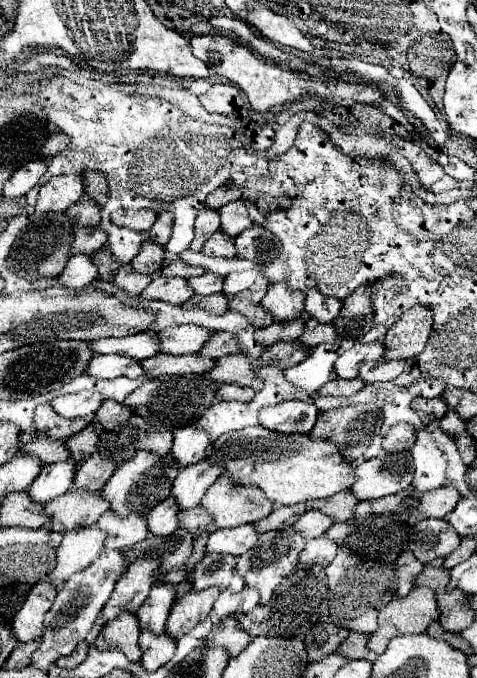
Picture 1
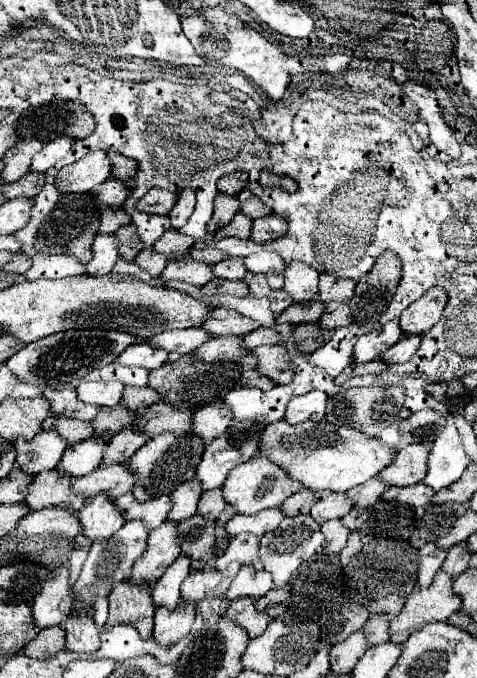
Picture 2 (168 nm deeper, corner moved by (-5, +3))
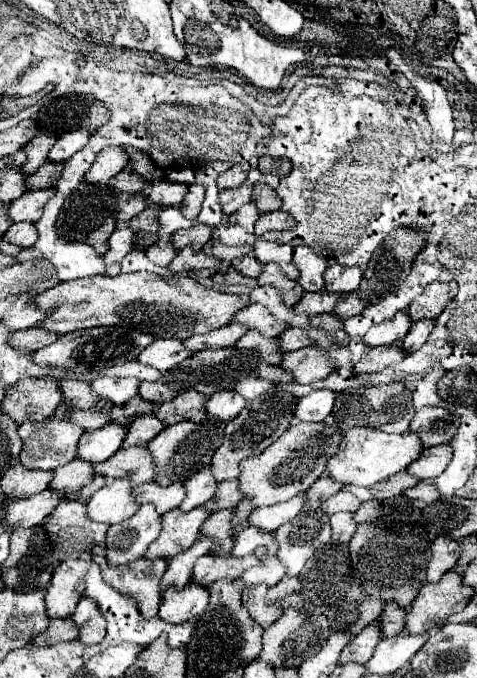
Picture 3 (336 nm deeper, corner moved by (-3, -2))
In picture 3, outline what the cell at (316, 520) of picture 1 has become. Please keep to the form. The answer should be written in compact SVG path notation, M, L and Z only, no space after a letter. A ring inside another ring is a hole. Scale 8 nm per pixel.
M342 489L342 491L338 491L336 495L332 495L330 499L326 499L322 503L322 511L326 515L334 515L338 511L350 511L350 513L354 513L354 511L358 511L360 505L362 505L362 501L354 493L350 493L348 489Z

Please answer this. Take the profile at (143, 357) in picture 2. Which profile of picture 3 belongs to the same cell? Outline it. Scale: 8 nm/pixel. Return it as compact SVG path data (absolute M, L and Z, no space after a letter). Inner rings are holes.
M158 339L156 343L152 343L140 353L138 361L150 367L156 367L158 371L168 371L180 361L192 357L194 353L196 351L188 349L180 339Z

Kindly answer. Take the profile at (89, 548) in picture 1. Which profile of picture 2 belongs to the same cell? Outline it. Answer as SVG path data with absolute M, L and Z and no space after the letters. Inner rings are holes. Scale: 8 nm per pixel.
M104 496L88 502L76 512L76 518L82 522L82 534L92 542L102 542L124 526L122 514L114 508L114 502Z

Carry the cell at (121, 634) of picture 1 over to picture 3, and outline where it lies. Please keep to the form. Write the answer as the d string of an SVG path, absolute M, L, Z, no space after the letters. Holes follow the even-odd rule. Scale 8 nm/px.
M104 547L92 549L92 559L100 565L100 573L108 585L112 585L116 591L122 591L136 599L138 609L144 617L154 617L160 607L162 591L160 591L160 579L166 571L166 559L136 559L126 565L110 567L104 559Z

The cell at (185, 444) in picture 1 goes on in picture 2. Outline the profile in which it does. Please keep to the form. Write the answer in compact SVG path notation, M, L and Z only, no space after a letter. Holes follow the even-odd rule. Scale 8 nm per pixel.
M208 404L192 416L194 434L202 438L204 446L208 446L214 438L222 436L228 426L230 426L230 408L226 404Z

